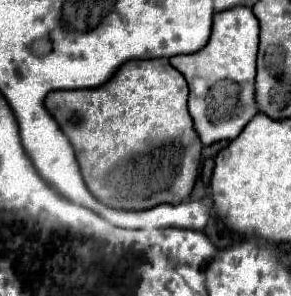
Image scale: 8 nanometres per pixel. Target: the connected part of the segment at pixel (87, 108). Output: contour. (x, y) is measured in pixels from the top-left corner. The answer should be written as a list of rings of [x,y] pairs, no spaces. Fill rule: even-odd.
[[[136,59],[136,61],[128,61],[120,67],[120,71],[106,83],[100,85],[96,89],[80,89],[80,91],[50,91],[46,97],[46,109],[50,111],[50,115],[56,119],[56,123],[60,125],[60,129],[66,133],[66,137],[70,139],[74,151],[76,151],[76,159],[84,177],[84,183],[88,187],[88,191],[104,205],[112,207],[112,209],[124,209],[124,211],[142,211],[142,209],[152,209],[156,205],[162,203],[182,203],[190,197],[190,191],[194,187],[196,175],[198,175],[198,165],[200,165],[200,151],[202,151],[202,143],[198,139],[198,133],[192,127],[192,117],[188,113],[188,83],[182,77],[180,71],[176,71],[174,67],[166,67],[170,65],[168,59]]]

